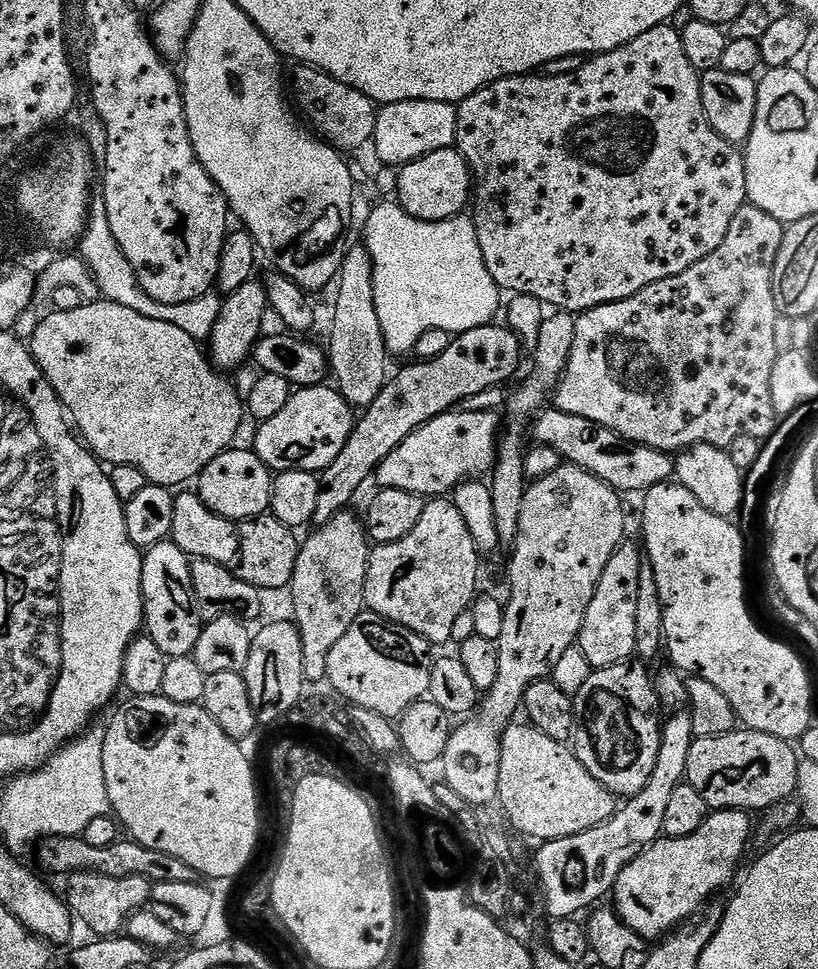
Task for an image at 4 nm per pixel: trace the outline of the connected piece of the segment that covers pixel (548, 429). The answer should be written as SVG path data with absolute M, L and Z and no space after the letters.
M559 410L541 411L535 417L535 443L550 446L560 455L561 461L572 464L575 468L589 472L592 476L615 488L617 493L643 493L645 490L667 484L674 476L674 460L669 453L648 448L645 444L632 444L623 440L609 428L598 426L586 418L578 418L574 414L566 414Z

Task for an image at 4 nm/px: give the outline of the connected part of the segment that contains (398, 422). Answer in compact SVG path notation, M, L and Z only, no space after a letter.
M495 323L459 333L433 360L421 364L408 364L384 381L382 390L368 408L359 413L342 454L319 473L320 489L310 517L313 525L330 522L336 512L345 511L356 496L356 491L367 480L373 479L376 467L414 430L430 422L443 412L451 412L463 400L480 396L499 384L504 384L516 372L516 359L520 356L517 333L507 326L496 328Z

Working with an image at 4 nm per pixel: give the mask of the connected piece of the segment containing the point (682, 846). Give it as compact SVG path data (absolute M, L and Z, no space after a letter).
M716 810L706 817L698 830L694 830L694 834L673 840L661 838L645 848L642 854L638 854L638 858L624 867L622 874L618 874L616 879L614 911L620 921L648 942L679 929L676 927L683 920L690 919L711 898L712 892L718 891L735 874L736 863L739 862L740 855L748 844L748 835L752 832L752 824L748 820L751 820L749 813L743 810Z

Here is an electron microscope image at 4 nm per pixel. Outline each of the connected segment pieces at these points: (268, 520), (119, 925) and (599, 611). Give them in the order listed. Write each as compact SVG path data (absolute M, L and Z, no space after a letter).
M270 514L239 521L236 529L238 550L234 561L236 577L265 593L276 592L279 588L287 589L292 582L294 562L298 562L300 553L301 541L298 536L296 540L296 536L293 528L278 522L278 518Z
M73 872L63 882L63 899L73 917L80 920L96 938L107 938L125 931L128 919L151 901L153 883L142 877L112 878L98 872Z
M621 543L606 562L606 568L598 578L598 584L580 627L578 649L592 670L622 664L631 661L634 656L635 606L642 579L642 554L638 548L636 550L634 545L628 543Z

